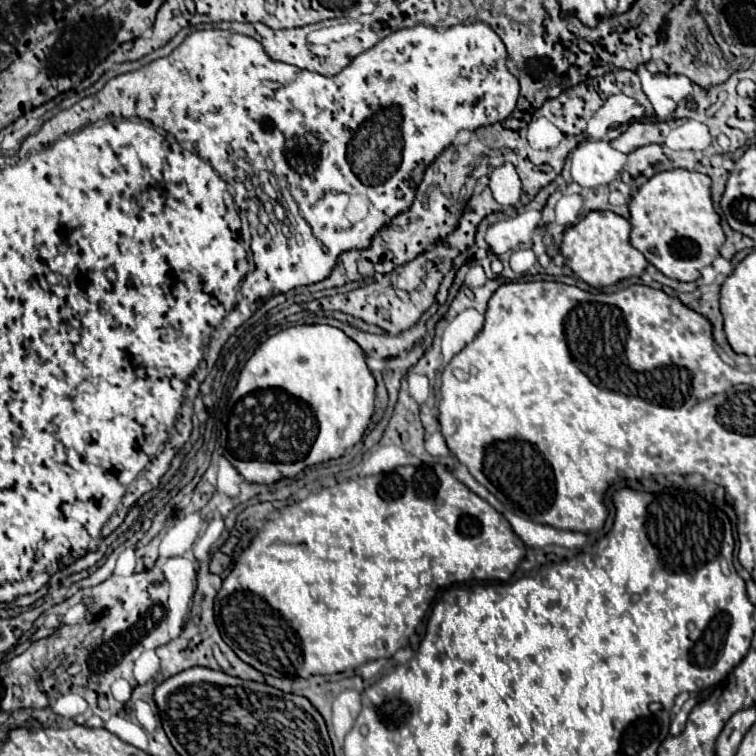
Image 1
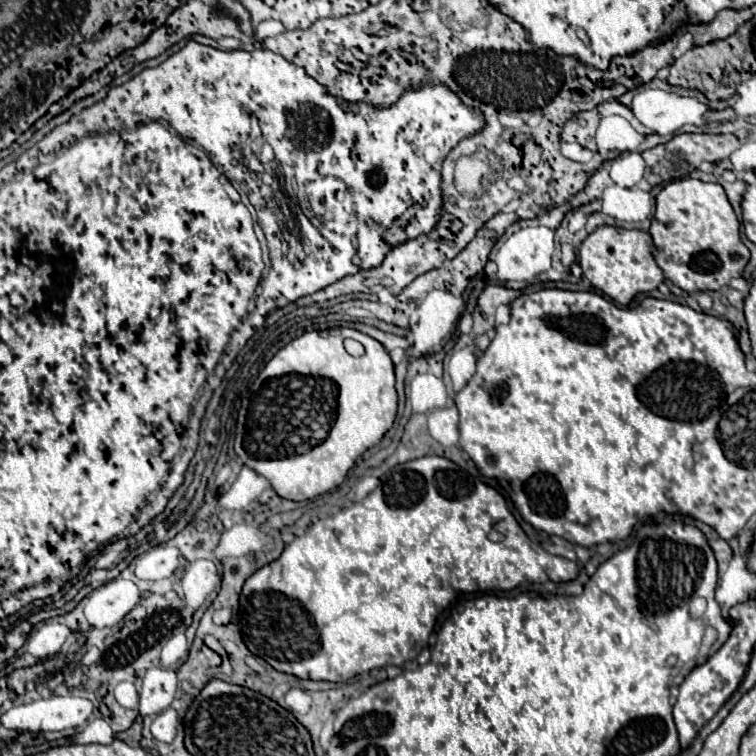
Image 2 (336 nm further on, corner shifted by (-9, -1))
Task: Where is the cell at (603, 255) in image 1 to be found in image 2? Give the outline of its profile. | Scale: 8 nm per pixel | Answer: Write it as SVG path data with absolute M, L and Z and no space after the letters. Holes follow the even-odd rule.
M603 225L597 227L579 247L579 265L591 285L621 305L629 305L637 293L657 289L663 281L663 271L651 255L651 235L637 229Z

